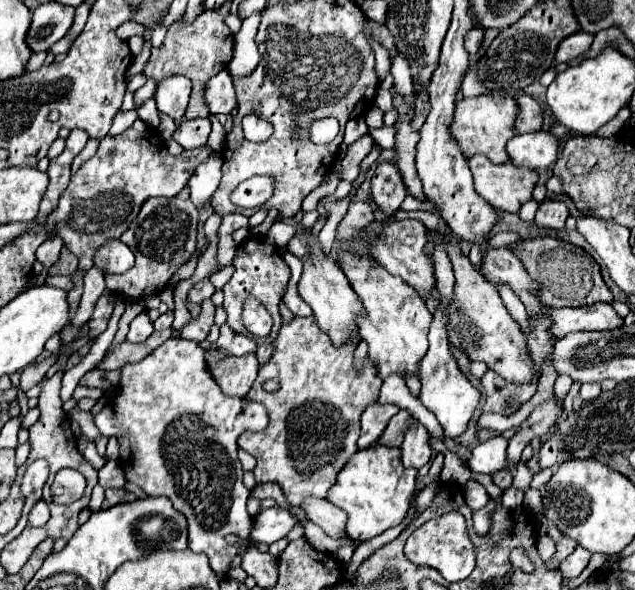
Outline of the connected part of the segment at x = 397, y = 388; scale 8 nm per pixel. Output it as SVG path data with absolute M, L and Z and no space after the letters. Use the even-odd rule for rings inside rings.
M392 375L392 377L384 379L382 389L380 389L378 403L396 403L398 407L408 409L412 417L416 417L420 423L424 423L424 427L428 429L428 433L430 433L432 437L436 437L438 441L444 439L444 429L442 429L442 425L436 421L436 417L434 417L432 411L428 411L414 395L410 395L404 377Z

